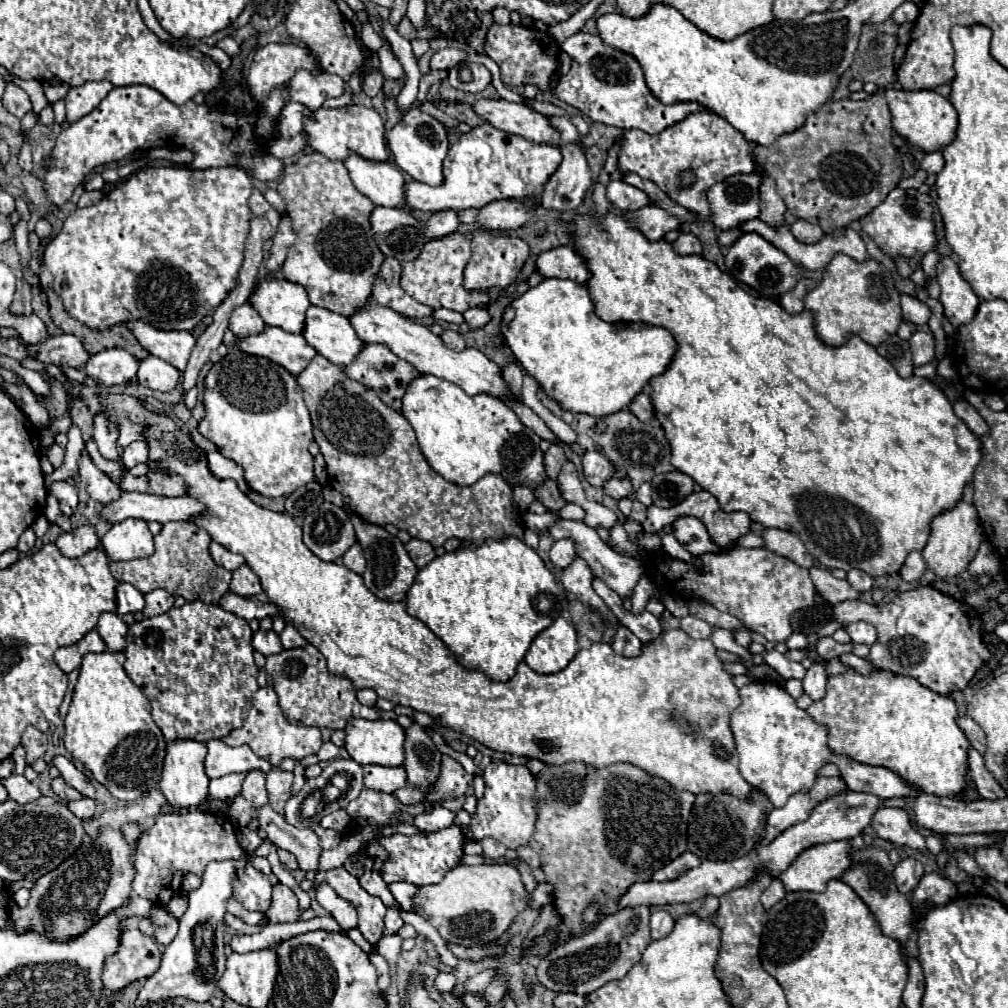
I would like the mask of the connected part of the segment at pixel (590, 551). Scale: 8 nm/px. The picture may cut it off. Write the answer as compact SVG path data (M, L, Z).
M560 520L560 522L556 522L556 524L550 528L550 536L552 536L554 540L560 540L560 538L570 538L570 540L574 540L574 542L576 542L576 556L580 556L580 558L584 558L584 560L588 562L588 566L592 568L592 572L594 572L594 576L596 576L598 580L602 580L610 590L614 590L614 592L616 592L618 596L622 596L622 598L630 598L630 596L632 596L636 582L638 582L638 580L642 578L642 574L644 574L644 564L642 564L640 560L628 558L628 556L622 556L622 554L610 550L610 548L602 542L602 538L598 536L598 532L596 532L594 528L590 528L590 526L586 526L584 522Z

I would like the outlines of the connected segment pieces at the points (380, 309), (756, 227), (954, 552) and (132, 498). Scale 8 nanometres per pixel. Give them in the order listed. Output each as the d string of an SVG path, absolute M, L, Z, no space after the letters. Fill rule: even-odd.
M364 306L354 316L350 316L350 324L358 332L358 336L368 344L386 344L394 354L398 354L402 360L410 362L414 368L418 368L422 374L432 374L444 380L450 380L458 384L468 396L476 394L490 394L494 398L510 398L512 402L522 402L520 396L516 396L508 382L502 378L502 370L486 358L476 348L464 348L464 350L450 350L442 344L440 336L432 334L426 326L386 308L386 306Z
M750 220L750 222L744 222L742 224L742 230L744 232L756 232L756 234L760 234L762 238L766 238L768 242L772 242L774 246L778 246L780 250L784 250L798 266L804 266L804 268L808 268L808 270L824 270L826 266L828 266L828 262L836 256L836 254L846 254L846 256L850 256L852 260L856 260L856 262L864 262L866 258L868 258L868 254L866 254L866 244L864 244L864 240L860 238L860 234L856 232L856 230L852 230L852 228L842 228L842 230L838 230L838 232L834 232L834 234L826 234L820 242L816 242L816 244L802 244L802 242L798 242L792 234L790 234L790 230L788 230L788 226L780 226L780 228L770 228L770 226L766 226L762 220Z
M958 502L956 508L934 518L932 534L930 534L926 548L922 550L922 556L928 564L928 568L936 576L952 578L952 576L958 576L960 572L964 572L968 568L968 564L974 560L982 540L984 540L984 534L982 534L982 524L980 524L980 518L976 514L976 508L972 504Z
M120 492L120 498L104 504L100 518L116 524L126 518L142 518L146 522L172 522L172 520L190 520L194 514L200 514L204 506L194 498L154 498L154 494L140 492Z

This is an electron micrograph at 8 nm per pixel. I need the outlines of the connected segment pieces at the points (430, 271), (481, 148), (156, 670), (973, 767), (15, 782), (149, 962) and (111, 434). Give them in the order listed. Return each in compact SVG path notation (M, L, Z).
M450 234L444 238L436 238L426 242L422 254L414 262L402 264L402 280L400 286L406 294L414 300L434 306L434 308L448 308L456 312L466 312L474 306L484 306L488 302L486 292L466 292L462 288L462 270L470 260L470 238L464 234Z
M484 122L472 132L462 134L448 150L444 160L444 184L428 186L422 182L406 184L406 204L412 210L480 210L494 200L518 200L528 208L538 208L544 184L556 172L562 154L556 146L534 144L522 136L508 136L492 124Z
M200 600L134 622L124 654L126 674L150 700L152 718L168 742L224 738L242 726L258 690L248 622Z
M970 748L968 762L970 762L968 774L970 774L972 782L976 784L976 790L978 790L978 794L980 794L982 798L986 798L986 800L998 800L998 798L1004 798L1004 796L1006 796L1006 792L1004 792L1002 786L994 780L994 776L986 770L982 756L980 756L974 748Z
M18 774L6 778L4 786L6 786L6 790L8 790L8 796L10 796L12 800L16 800L18 804L26 804L26 802L30 802L30 800L42 796L40 790L38 790L32 782L28 782L24 776L18 776Z
M126 928L120 934L120 948L106 958L104 962L104 970L102 970L102 982L106 988L112 990L122 990L124 986L128 986L134 980L140 978L148 978L152 976L160 966L160 948L154 942L154 938L144 936L138 928Z
M104 414L94 416L94 442L98 446L98 452L106 460L118 460L120 454L116 450L116 438L118 438L118 426L114 426Z

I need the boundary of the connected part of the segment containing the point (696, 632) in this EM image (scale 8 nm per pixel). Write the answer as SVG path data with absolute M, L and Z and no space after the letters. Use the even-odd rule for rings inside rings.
M686 616L686 618L682 618L682 620L680 620L680 628L682 628L686 634L690 634L692 638L708 638L708 636L712 634L712 630L714 630L714 626L706 624L704 620L700 620L700 618L696 618L696 616Z

